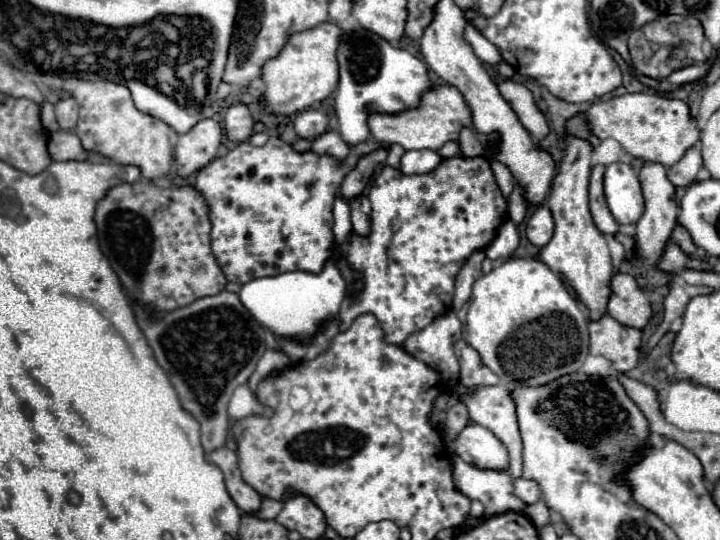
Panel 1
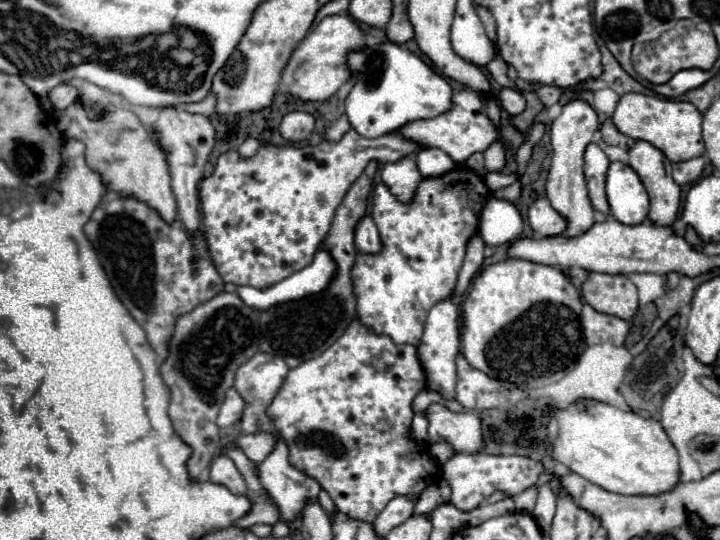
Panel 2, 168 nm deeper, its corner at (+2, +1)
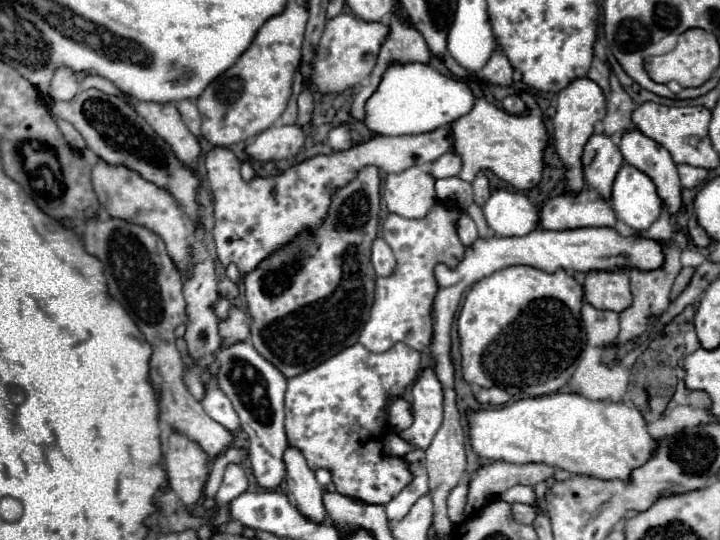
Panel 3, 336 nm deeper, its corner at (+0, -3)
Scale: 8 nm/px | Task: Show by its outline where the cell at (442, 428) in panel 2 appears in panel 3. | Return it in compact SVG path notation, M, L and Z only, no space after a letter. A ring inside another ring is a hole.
M426 367L420 371L418 379L412 383L412 395L414 395L414 423L400 431L400 439L406 443L426 449L430 441L434 439L436 431L442 423L442 405L440 405L440 387L436 373L432 367Z

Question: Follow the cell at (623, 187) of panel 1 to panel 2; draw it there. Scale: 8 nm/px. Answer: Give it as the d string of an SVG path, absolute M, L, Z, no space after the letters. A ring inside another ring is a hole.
M612 161L606 173L606 195L612 215L624 225L638 225L648 215L648 193L626 163Z

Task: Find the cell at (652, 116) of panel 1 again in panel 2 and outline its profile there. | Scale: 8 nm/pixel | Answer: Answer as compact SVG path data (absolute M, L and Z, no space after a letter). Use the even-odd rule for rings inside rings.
M628 93L622 95L614 113L610 115L614 127L632 137L634 141L648 141L658 147L672 163L688 161L704 153L702 141L702 115L700 111L686 101L674 101L656 95L642 95L642 93Z

